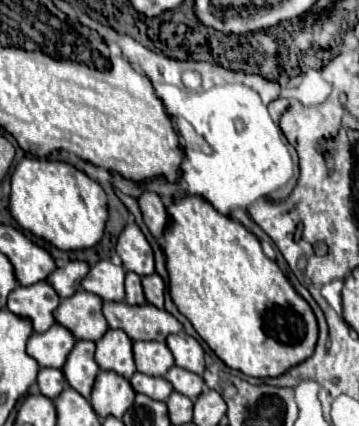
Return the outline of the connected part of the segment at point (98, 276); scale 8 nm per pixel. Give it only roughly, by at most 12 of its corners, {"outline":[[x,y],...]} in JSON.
{"outline":[[100,260],[82,288],[102,300],[124,302],[122,266]]}

